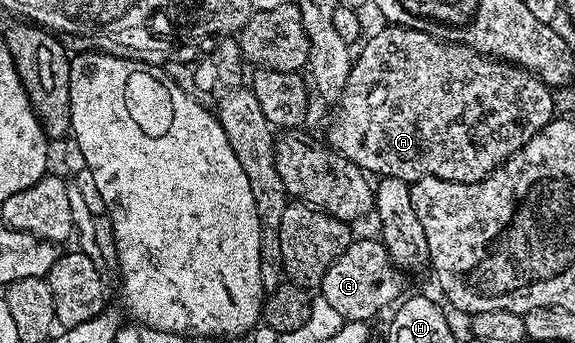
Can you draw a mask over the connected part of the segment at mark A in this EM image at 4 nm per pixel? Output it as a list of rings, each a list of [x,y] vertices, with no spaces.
[[[385,24],[383,26],[384,29],[380,29],[376,34],[373,35],[372,38],[369,39],[368,42],[365,40],[363,42],[364,50],[361,53],[357,52],[355,54],[352,70],[350,71],[350,75],[346,79],[346,87],[342,91],[342,95],[340,96],[340,100],[338,104],[335,106],[336,114],[332,117],[332,126],[328,129],[328,138],[326,138],[327,144],[331,146],[333,150],[337,153],[341,153],[342,156],[345,157],[348,161],[353,161],[354,164],[363,169],[365,173],[369,175],[375,175],[377,178],[381,177],[397,177],[398,179],[402,179],[403,181],[407,181],[409,183],[417,181],[418,179],[422,179],[423,177],[437,177],[438,179],[446,179],[447,181],[457,181],[458,183],[478,183],[482,179],[486,179],[493,173],[496,168],[500,165],[504,164],[505,161],[510,160],[517,153],[519,149],[522,147],[526,147],[526,143],[530,143],[530,139],[534,139],[534,135],[538,131],[542,131],[545,129],[548,124],[554,119],[554,114],[557,112],[556,106],[556,98],[554,96],[553,90],[550,88],[548,84],[541,77],[535,77],[528,69],[523,69],[521,65],[511,65],[508,61],[501,61],[494,57],[488,57],[485,53],[479,53],[478,51],[474,51],[470,47],[466,47],[465,45],[460,45],[456,41],[444,41],[441,37],[435,37],[434,35],[430,35],[429,33],[423,33],[422,31],[418,31],[417,29],[407,29],[406,27],[402,27],[401,25],[390,25]]]

